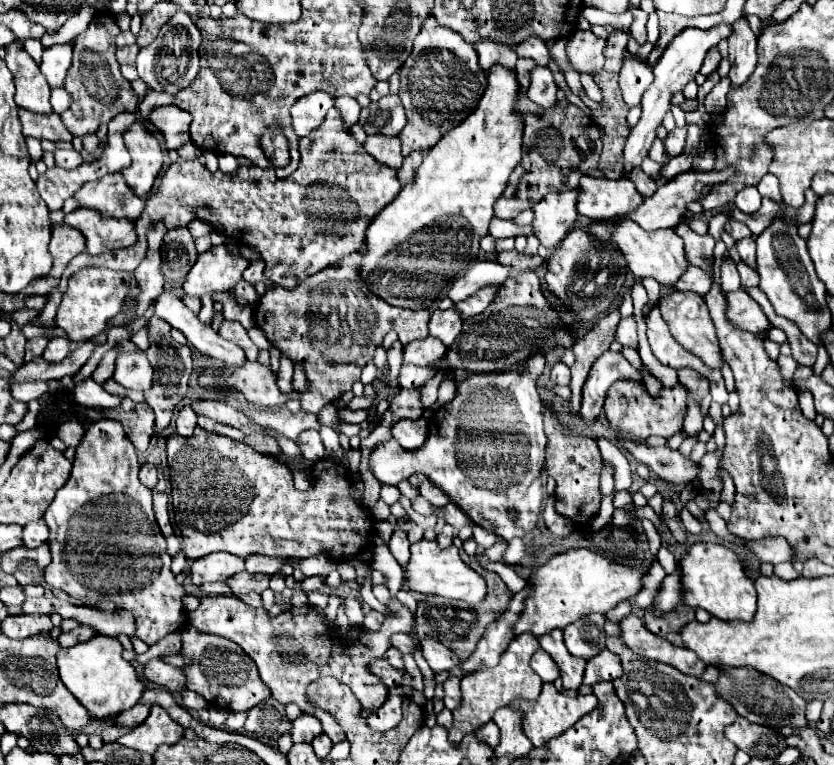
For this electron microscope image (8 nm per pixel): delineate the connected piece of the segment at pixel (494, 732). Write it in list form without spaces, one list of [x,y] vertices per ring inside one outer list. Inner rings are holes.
[[[487,722],[487,724],[483,724],[483,726],[475,732],[475,736],[477,736],[481,742],[489,744],[491,748],[495,748],[495,746],[499,744],[499,728],[497,728],[495,722]]]

